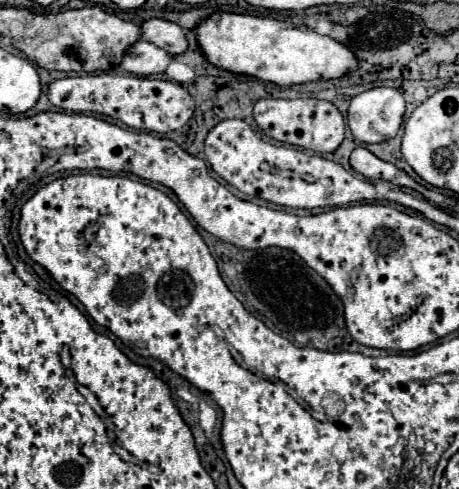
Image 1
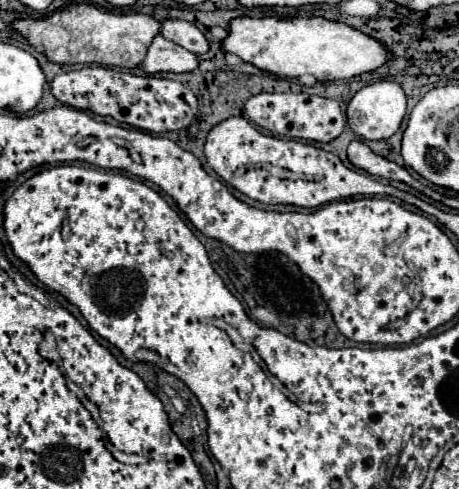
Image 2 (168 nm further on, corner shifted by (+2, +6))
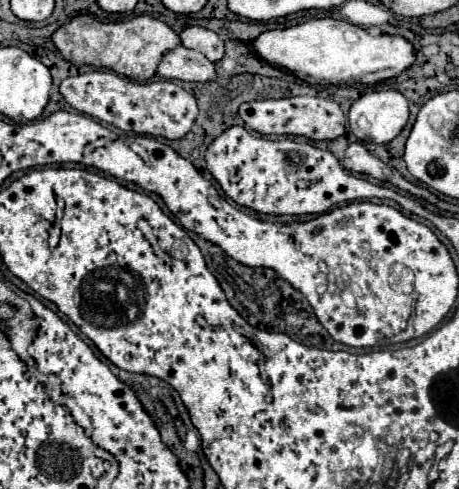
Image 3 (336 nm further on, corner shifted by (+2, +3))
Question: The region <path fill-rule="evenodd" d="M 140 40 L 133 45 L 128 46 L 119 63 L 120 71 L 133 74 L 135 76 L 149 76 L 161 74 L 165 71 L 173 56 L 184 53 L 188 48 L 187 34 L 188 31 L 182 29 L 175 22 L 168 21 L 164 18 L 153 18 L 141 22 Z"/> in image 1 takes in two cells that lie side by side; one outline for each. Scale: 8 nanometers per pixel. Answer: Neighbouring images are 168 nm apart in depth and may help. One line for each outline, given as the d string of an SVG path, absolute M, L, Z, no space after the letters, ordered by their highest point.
M153 18L141 22L140 40L146 41L164 49L169 55L176 56L188 48L188 31L175 22L164 18Z
M138 40L137 43L126 48L119 63L119 69L135 76L149 76L163 73L172 61L173 56L166 53L164 49L160 49L152 43Z

